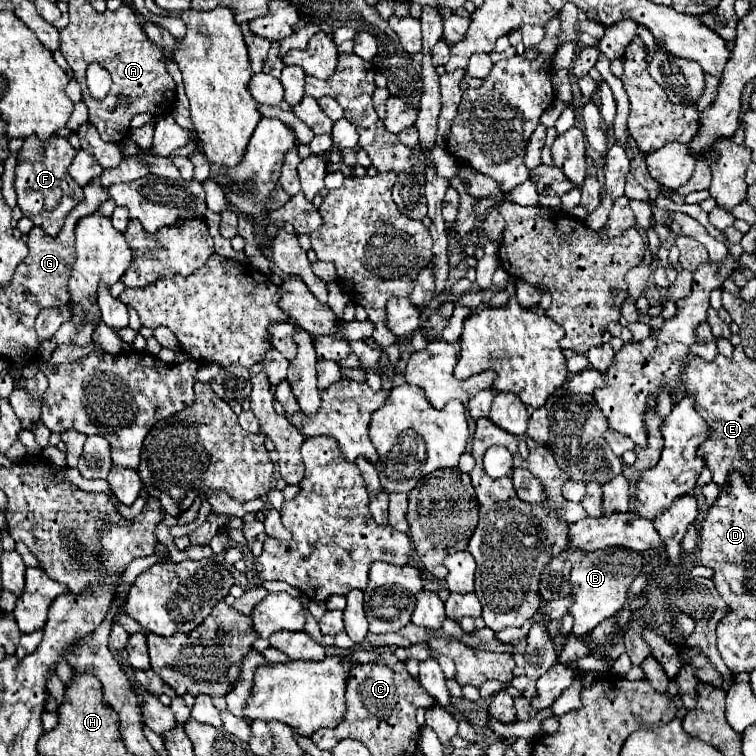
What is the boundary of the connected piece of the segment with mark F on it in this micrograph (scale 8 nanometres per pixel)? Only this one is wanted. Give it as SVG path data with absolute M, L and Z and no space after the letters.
M56 134L48 138L48 142L40 142L40 138L26 138L22 150L18 152L16 180L14 180L18 206L22 214L34 222L34 226L40 226L50 236L58 236L64 218L84 196L82 188L76 182L72 182L66 170L66 166L72 164L74 154L78 154L78 150L72 148L72 144L66 138Z

